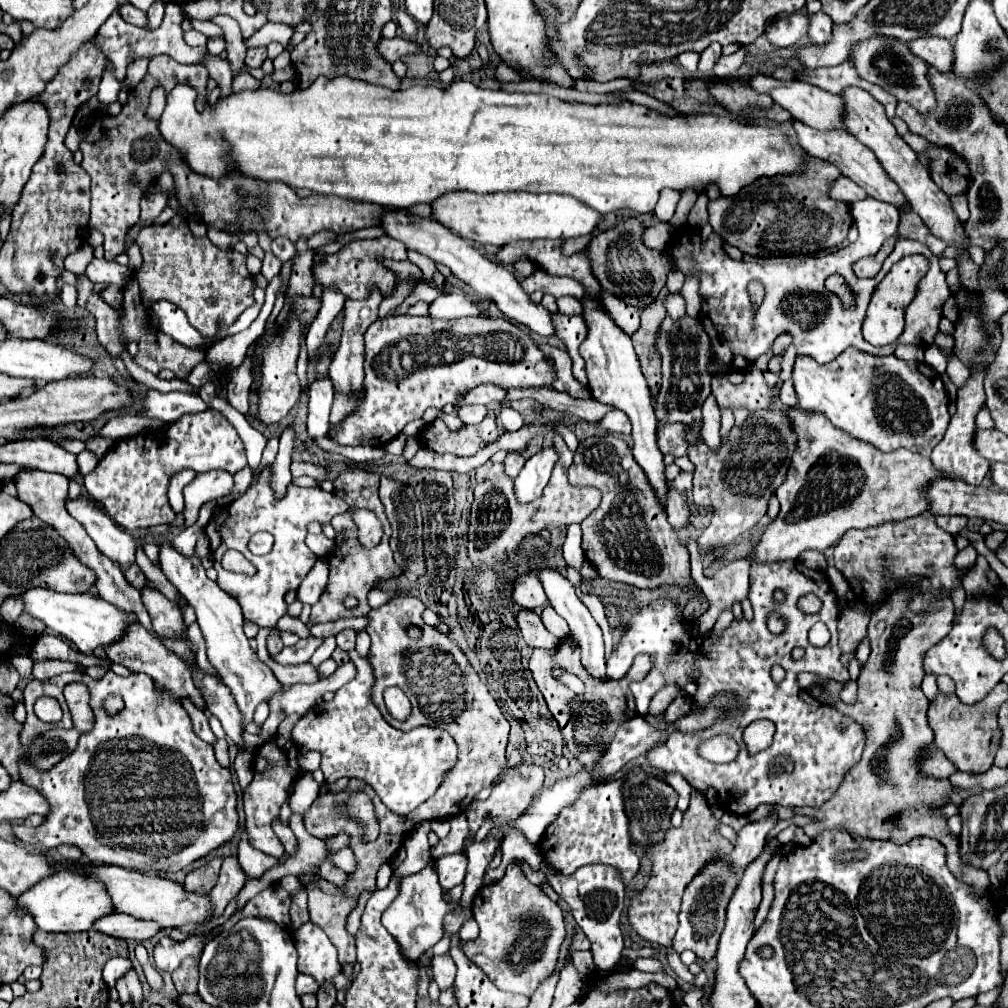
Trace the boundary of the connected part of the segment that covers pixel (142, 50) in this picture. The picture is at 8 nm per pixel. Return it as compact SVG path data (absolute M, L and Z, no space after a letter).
M168 3L165 7L165 15L160 27L155 31L147 31L140 29L136 25L130 25L128 21L124 21L124 17L120 17L120 13L112 13L112 17L108 17L108 21L98 29L98 33L94 35L92 43L96 45L96 49L100 49L110 61L112 61L112 71L106 73L106 77L100 83L100 91L98 91L98 101L100 107L98 111L102 115L106 115L106 105L118 99L118 91L120 91L120 81L126 75L126 65L132 63L138 57L154 57L154 55L170 55L174 57L178 63L200 63L200 55L204 55L204 47L188 47L184 41L184 32L181 27L183 21L182 8L178 3Z

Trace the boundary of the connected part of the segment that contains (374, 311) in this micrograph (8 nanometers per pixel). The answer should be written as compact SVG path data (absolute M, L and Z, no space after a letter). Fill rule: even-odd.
M374 291L368 299L364 301L354 301L348 299L344 305L344 331L342 331L342 341L340 347L330 363L330 379L334 383L334 405L332 405L332 415L330 415L330 425L338 425L348 411L354 409L354 401L348 401L348 397L356 395L362 391L362 379L364 379L364 371L362 371L362 363L364 363L364 331L378 319L378 305L382 301L382 295L378 291Z

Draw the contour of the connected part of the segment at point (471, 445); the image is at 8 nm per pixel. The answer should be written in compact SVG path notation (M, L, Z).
M486 415L478 425L464 425L452 433L441 419L436 419L420 431L420 443L436 453L452 453L458 457L476 455L486 445L500 437L494 415Z

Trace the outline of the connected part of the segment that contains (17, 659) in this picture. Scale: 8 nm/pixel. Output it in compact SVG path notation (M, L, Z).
M12 655L8 661L16 667L20 677L28 677L30 675L30 667L32 667L32 659L30 657Z

